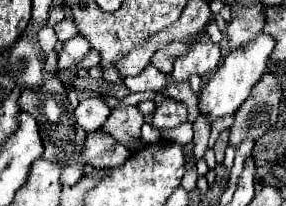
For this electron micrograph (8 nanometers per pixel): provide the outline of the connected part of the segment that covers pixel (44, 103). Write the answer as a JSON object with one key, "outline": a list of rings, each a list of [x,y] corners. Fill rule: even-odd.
{"outline":[[[55,50],[51,54],[47,54],[45,70],[49,74],[43,80],[43,84],[37,86],[37,88],[25,88],[21,92],[19,106],[21,106],[23,112],[29,112],[39,122],[41,138],[43,138],[43,144],[45,144],[43,158],[51,160],[51,162],[63,162],[65,164],[65,170],[61,174],[61,184],[75,184],[85,174],[85,170],[83,170],[85,162],[83,162],[81,150],[83,150],[87,134],[83,130],[79,130],[79,124],[75,122],[73,106],[67,100],[67,86],[55,76],[55,72],[57,72],[57,52]]]}

